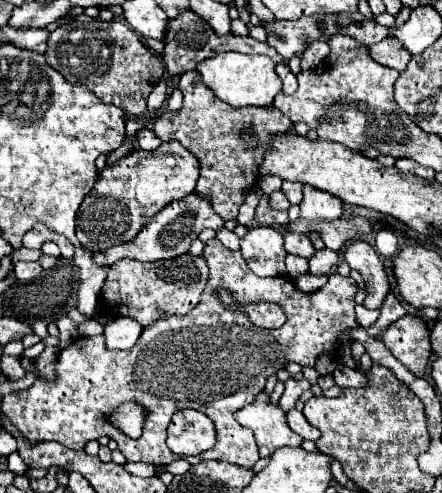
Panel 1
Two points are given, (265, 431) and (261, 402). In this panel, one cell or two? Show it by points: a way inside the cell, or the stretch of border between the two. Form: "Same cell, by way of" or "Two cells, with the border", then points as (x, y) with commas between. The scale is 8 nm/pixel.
Same cell, by way of (265, 417)

